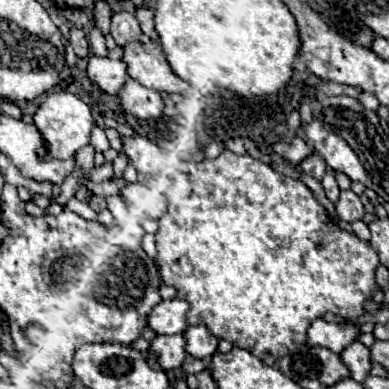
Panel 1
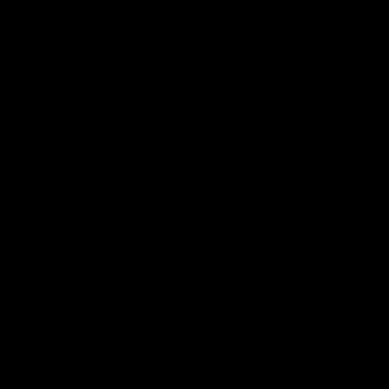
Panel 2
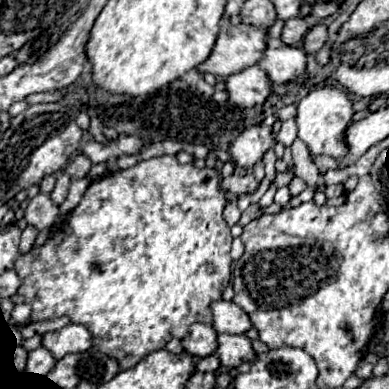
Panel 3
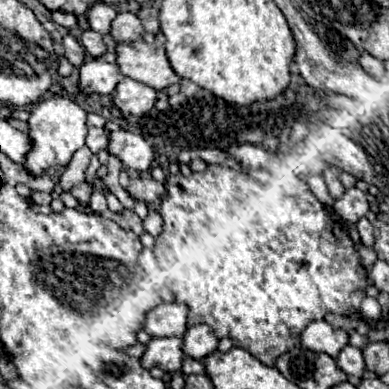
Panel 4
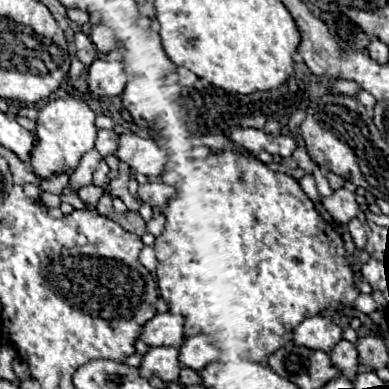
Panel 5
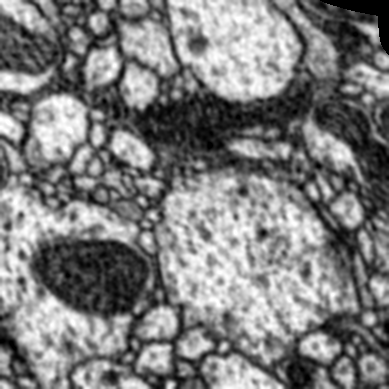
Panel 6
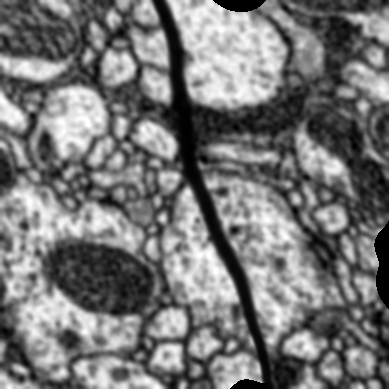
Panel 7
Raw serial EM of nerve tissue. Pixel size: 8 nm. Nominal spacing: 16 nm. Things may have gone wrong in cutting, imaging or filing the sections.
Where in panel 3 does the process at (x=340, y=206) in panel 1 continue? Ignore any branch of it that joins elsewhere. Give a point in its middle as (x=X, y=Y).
(x=41, y=213)

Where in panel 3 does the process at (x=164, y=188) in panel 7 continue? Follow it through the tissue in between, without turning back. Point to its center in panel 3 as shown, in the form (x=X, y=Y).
(x=238, y=186)

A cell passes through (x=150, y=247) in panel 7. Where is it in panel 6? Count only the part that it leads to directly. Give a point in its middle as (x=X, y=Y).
(x=147, y=241)

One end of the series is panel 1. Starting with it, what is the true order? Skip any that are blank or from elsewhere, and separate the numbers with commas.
1, 3, 4, 5, 6, 7

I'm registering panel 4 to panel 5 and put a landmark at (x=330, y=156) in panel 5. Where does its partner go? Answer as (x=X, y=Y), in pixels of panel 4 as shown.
(x=340, y=154)

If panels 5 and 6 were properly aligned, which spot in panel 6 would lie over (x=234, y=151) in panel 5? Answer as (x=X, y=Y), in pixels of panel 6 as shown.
(x=234, y=163)

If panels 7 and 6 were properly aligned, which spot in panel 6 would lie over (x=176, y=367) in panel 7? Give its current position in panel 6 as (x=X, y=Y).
(x=161, y=368)

